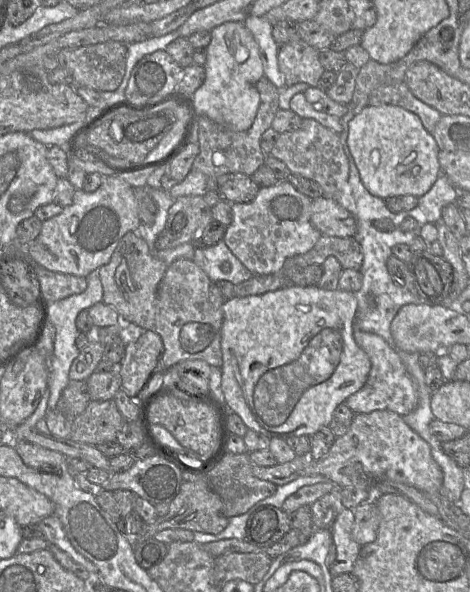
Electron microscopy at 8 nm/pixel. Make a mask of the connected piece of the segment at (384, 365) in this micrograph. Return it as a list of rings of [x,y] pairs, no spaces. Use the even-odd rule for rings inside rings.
[[[356,318],[353,325],[353,336],[357,345],[366,353],[368,356],[371,368],[367,377],[365,384],[362,386],[354,394],[350,395],[344,402],[355,414],[360,413],[371,413],[372,411],[377,410],[388,410],[393,411],[400,416],[404,416],[411,411],[413,411],[418,405],[418,391],[415,382],[407,372],[404,364],[402,363],[397,349],[395,347],[391,347],[387,344],[387,342],[381,338],[380,336],[364,332],[359,329],[356,324]]]

